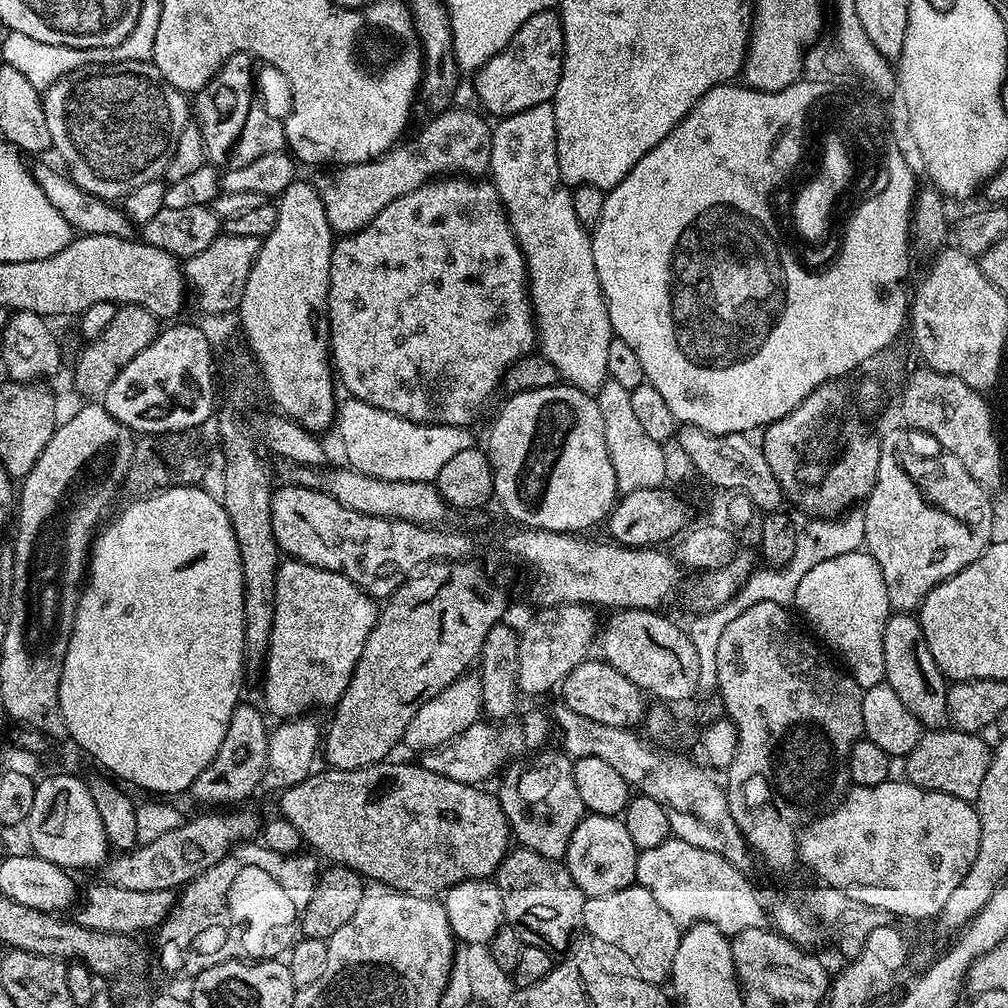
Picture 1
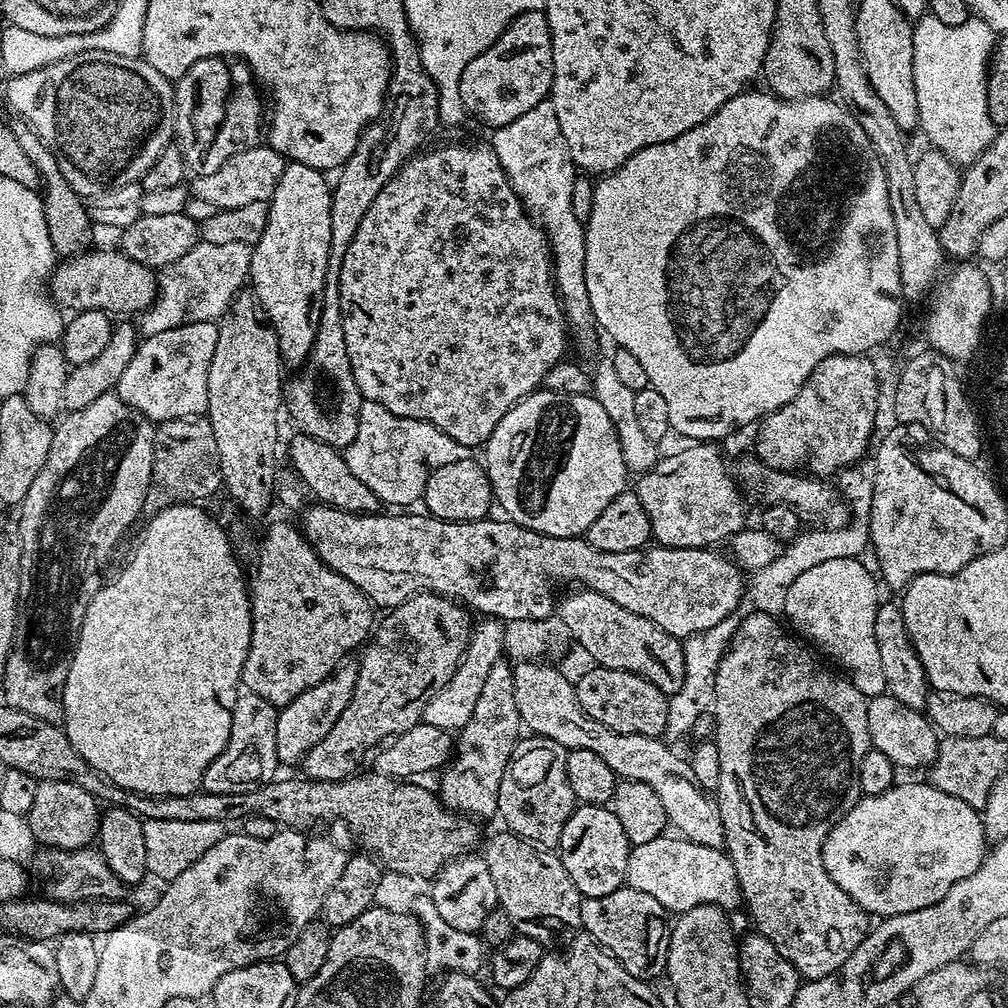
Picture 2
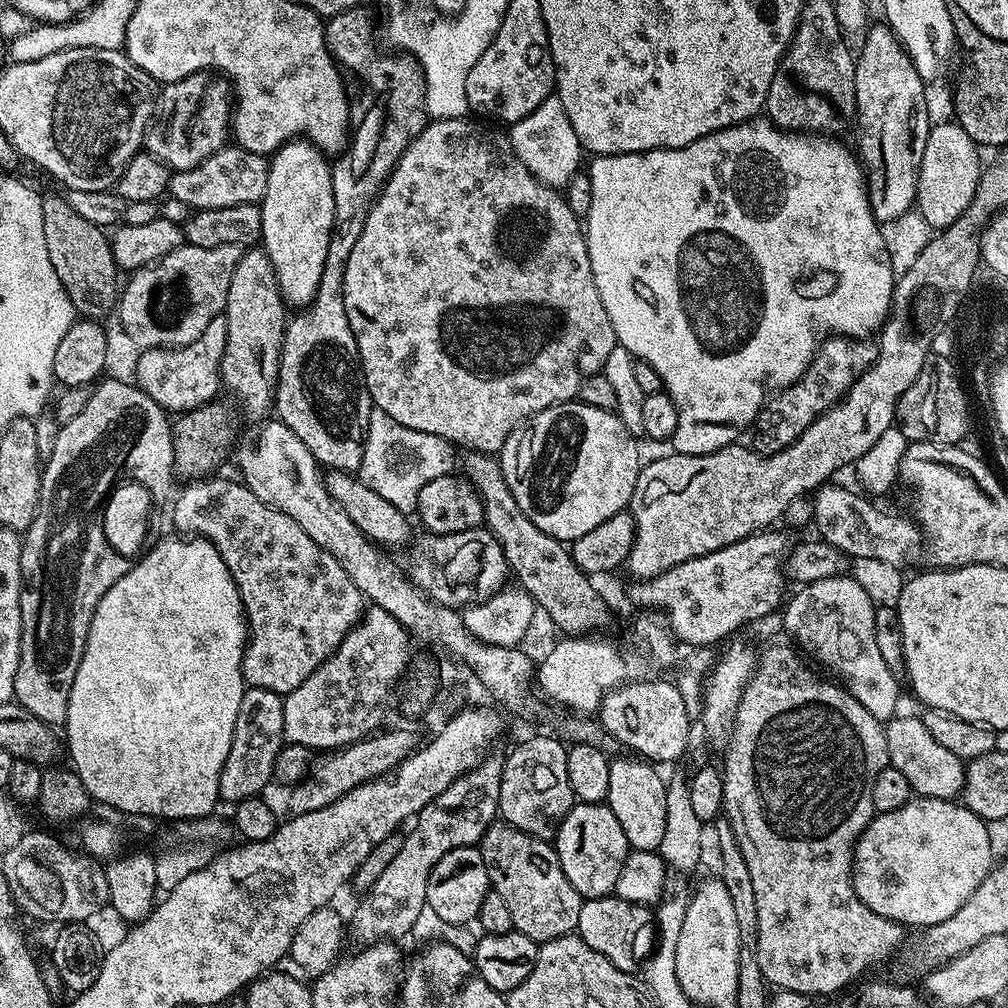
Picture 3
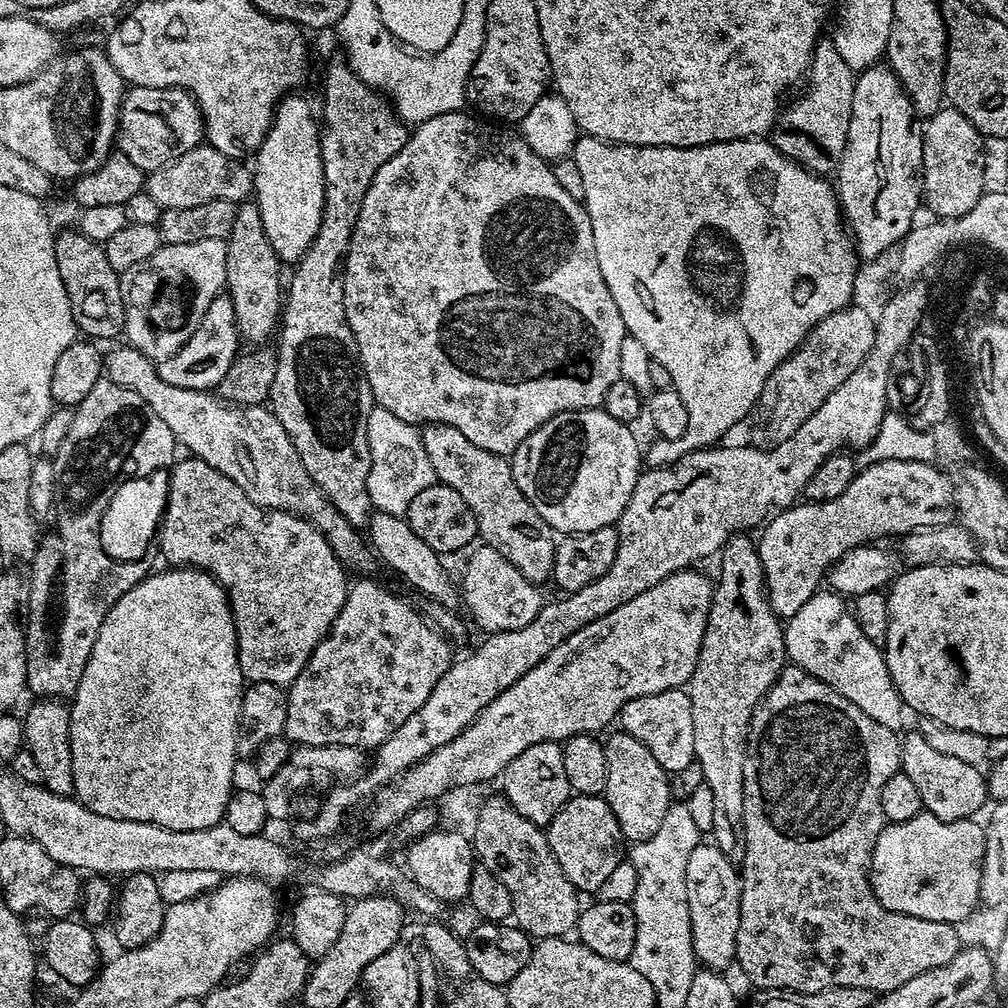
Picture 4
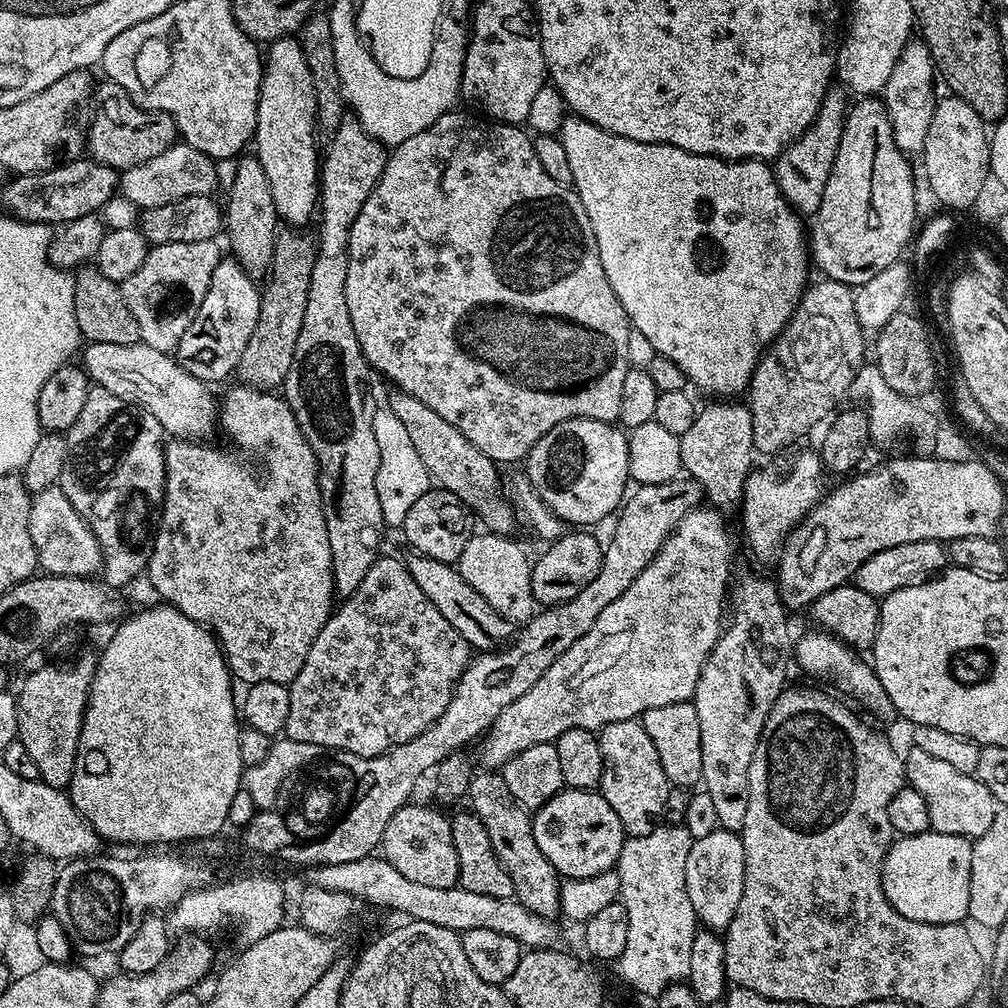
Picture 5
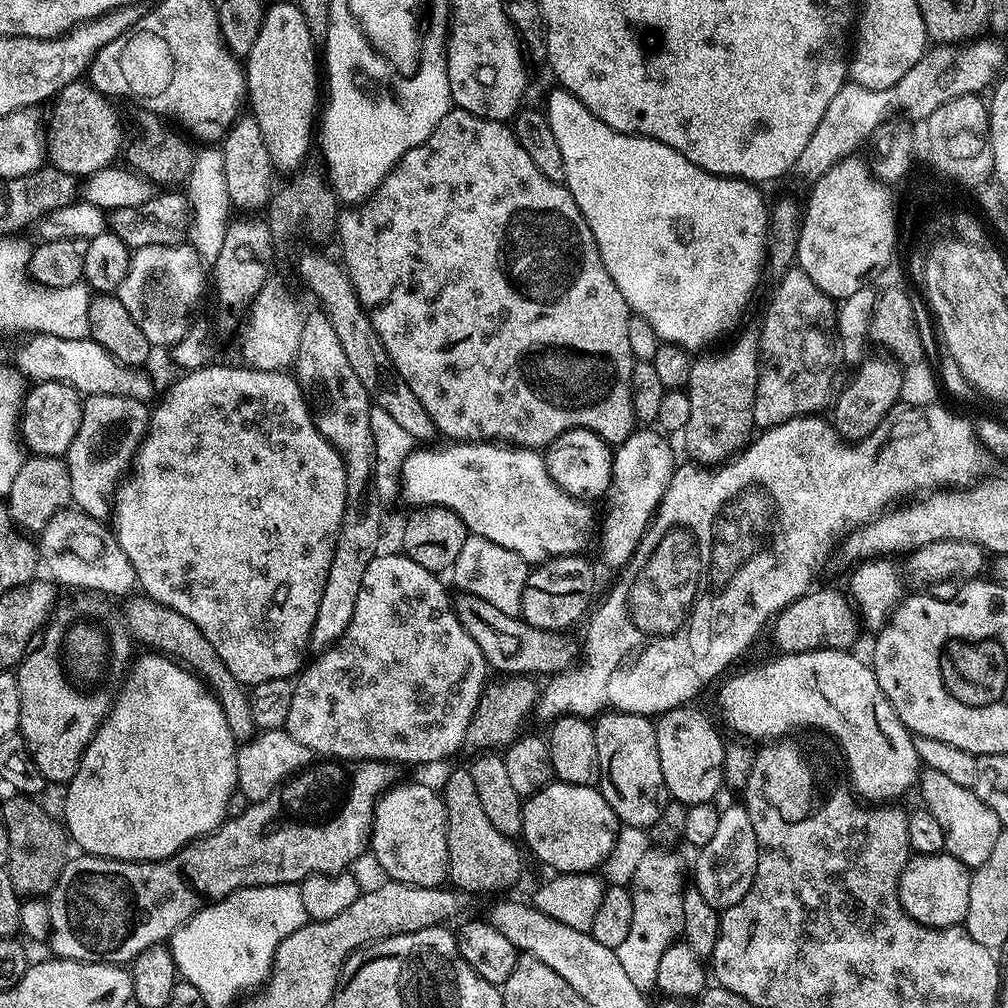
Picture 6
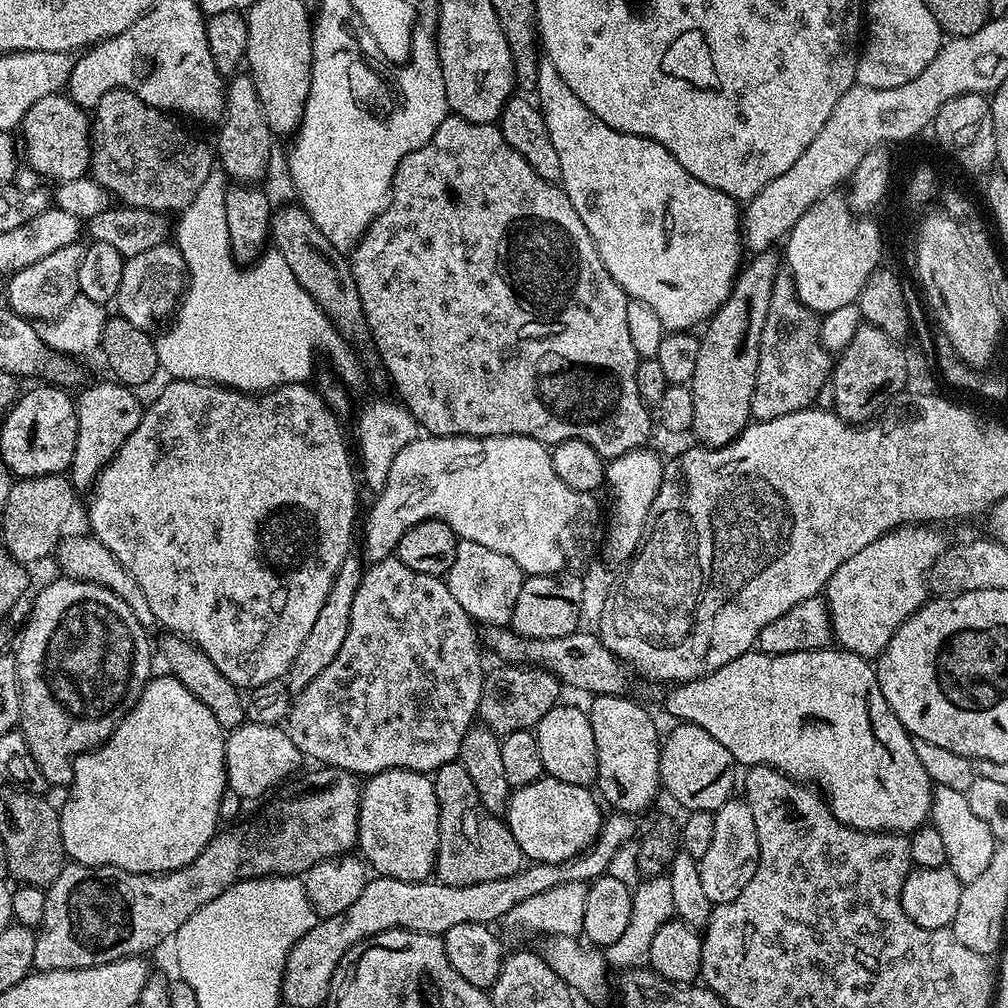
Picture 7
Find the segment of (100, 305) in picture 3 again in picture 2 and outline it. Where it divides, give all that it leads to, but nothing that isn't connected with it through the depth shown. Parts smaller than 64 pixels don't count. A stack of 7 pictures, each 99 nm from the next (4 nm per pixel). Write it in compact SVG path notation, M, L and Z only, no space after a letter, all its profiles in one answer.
M19 118L13 119L11 125L14 138L18 138L18 146L22 146L23 152L30 157L30 162L34 162L34 168L40 175L46 230L50 234L50 242L57 257L79 256L81 252L89 251L91 244L88 243L92 240L94 225L88 216L87 203L76 193L74 186L70 186L66 178L62 178L62 170L58 170L58 158L54 158L44 139Z

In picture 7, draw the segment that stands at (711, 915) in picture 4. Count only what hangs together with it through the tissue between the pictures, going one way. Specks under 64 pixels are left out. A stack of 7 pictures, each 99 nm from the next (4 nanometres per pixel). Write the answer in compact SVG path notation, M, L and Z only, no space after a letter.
M729 798L722 807L717 808L714 822L714 838L710 841L710 850L698 861L702 874L702 887L706 898L715 906L736 900L742 894L742 886L754 878L758 866L758 830L754 830L754 814L743 798Z

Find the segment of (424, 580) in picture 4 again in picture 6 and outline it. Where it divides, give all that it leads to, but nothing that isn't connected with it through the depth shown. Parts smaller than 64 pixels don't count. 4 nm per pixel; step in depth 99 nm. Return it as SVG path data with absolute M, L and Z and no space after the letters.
M457 591L452 600L452 608L456 611L458 622L462 622L462 630L478 642L478 650L486 658L489 669L500 674L537 674L541 672L544 678L557 672L573 667L578 656L578 648L568 640L563 640L560 632L547 632L541 628L530 626L520 616L502 614L502 610L490 606L483 598L478 598L469 592Z

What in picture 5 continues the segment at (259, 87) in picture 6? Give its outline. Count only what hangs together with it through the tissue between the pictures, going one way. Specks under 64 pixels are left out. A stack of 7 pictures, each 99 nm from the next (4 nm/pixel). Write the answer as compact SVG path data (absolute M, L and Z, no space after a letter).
M282 36L278 40L271 41L266 48L266 59L264 62L264 80L260 83L260 97L258 98L258 118L256 119L256 134L254 137L254 154L262 162L262 170L266 170L266 182L270 182L270 194L274 196L274 206L277 217L284 220L288 226L304 226L308 219L313 219L318 208L318 145L316 142L316 127L314 126L314 82L310 82L310 66L306 66L306 58L300 49L299 39L292 36Z

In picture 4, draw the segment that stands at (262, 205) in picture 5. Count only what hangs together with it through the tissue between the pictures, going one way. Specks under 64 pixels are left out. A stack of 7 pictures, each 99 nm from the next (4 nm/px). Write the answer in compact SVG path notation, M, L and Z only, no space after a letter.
M244 202L236 209L232 232L228 238L226 258L226 295L234 302L234 316L240 331L241 341L248 340L252 346L263 345L268 335L277 331L282 320L282 284L280 288L280 268L282 261L276 255L270 238L262 226L260 208L254 202Z

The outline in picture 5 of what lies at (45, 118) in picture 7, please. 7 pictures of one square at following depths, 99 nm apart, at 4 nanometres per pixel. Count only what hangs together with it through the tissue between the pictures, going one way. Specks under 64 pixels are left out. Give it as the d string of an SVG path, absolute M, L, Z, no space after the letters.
M104 78L94 88L94 111L90 116L86 152L91 159L117 170L138 166L177 143L176 123L170 114L140 108L113 80Z

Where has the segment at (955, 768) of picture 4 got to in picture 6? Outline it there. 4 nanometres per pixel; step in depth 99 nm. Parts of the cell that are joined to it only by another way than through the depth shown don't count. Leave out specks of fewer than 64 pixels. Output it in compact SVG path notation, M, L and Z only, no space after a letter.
M924 768L918 776L918 789L923 807L938 818L938 826L944 831L944 852L953 856L956 861L969 870L975 870L990 856L994 842L998 842L1002 831L1002 821L982 798L978 798L975 790L966 786L958 786L958 782L946 778L946 774L938 774L938 770Z

